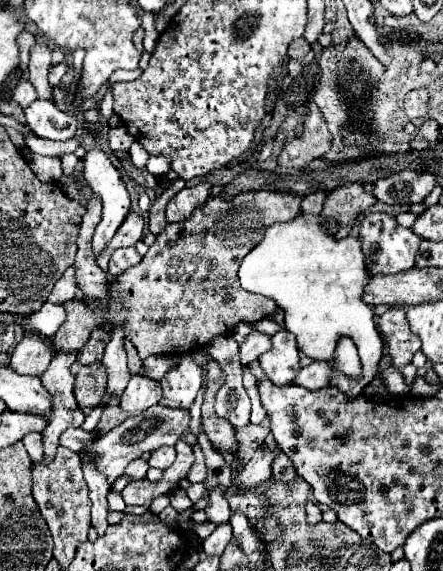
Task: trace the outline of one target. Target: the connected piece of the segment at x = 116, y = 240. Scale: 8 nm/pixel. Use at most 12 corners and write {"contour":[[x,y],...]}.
{"contour":[[130,211],[96,259],[106,271],[110,255],[142,239],[144,219]]}

